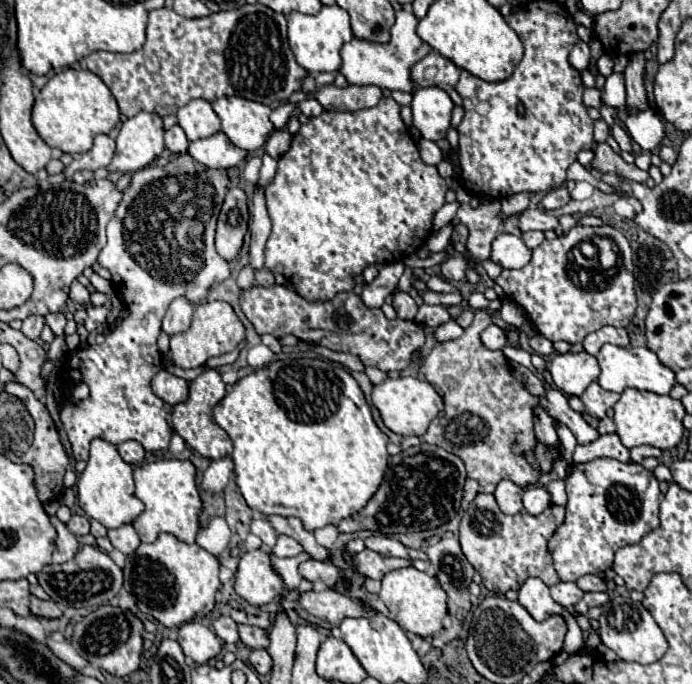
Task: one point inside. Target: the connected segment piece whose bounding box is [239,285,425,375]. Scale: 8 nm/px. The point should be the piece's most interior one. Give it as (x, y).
(345, 323)

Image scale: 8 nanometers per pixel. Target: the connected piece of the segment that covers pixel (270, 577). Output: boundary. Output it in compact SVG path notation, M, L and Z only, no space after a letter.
M263 549L247 551L239 561L239 579L235 573L235 593L255 607L263 607L283 591L281 577L269 563L269 553Z

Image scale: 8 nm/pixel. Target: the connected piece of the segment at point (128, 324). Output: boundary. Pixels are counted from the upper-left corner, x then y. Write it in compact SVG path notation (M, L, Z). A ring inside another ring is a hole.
M185 153L185 155L177 155L175 161L169 161L165 167L155 167L155 165L151 165L151 167L145 167L145 169L135 171L133 177L131 177L129 187L123 191L123 199L121 199L121 203L119 203L119 207L117 207L113 219L107 223L107 245L101 249L97 263L103 265L103 267L107 267L107 269L111 271L111 275L113 275L111 281L113 281L115 287L119 287L119 293L121 293L121 297L123 297L123 301L125 301L125 305L127 305L127 309L129 309L129 315L105 337L105 343L76 349L71 353L72 355L69 357L69 361L65 361L65 365L63 365L63 381L65 381L65 383L79 383L79 381L85 381L85 383L91 387L91 395L89 395L87 399L83 399L83 401L73 401L73 399L71 399L69 403L65 403L65 407L61 407L61 421L63 421L65 431L67 431L67 437L69 437L69 441L71 441L71 451L73 451L75 461L87 461L87 457L89 457L89 443L91 443L93 437L103 437L105 441L109 441L109 443L113 443L113 445L119 445L119 443L123 443L123 441L127 441L127 439L135 439L135 441L143 443L145 451L165 451L165 449L169 447L169 439L171 439L171 427L169 427L169 423L167 423L167 407L169 407L169 405L167 405L165 401L161 401L159 397L155 397L155 393L151 391L151 377L153 377L153 375L161 369L161 365L163 365L161 353L159 353L155 341L157 341L157 335L159 335L159 329L161 329L161 319L163 319L163 315L165 315L169 303L171 303L175 297L187 297L187 299L193 301L193 303L203 303L205 297L207 297L209 287L211 287L215 281L217 281L217 283L219 283L219 281L225 281L225 279L229 277L229 273L231 273L231 271L229 271L229 263L223 261L223 259L217 255L217 251L215 251L215 241L213 241L213 239L215 239L215 223L217 223L217 215L219 215L219 211L221 211L221 205L223 205L223 197L225 197L227 185L229 185L227 169L209 169L209 167L197 163L191 155Z

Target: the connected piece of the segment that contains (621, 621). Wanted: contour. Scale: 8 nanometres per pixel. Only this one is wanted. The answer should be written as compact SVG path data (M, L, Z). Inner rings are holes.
M613 597L609 603L603 605L603 613L599 617L599 635L601 641L613 649L619 659L623 661L635 661L641 665L655 663L659 657L665 655L667 651L667 641L651 613L639 603L629 597Z

